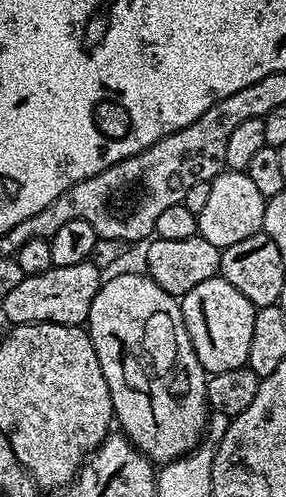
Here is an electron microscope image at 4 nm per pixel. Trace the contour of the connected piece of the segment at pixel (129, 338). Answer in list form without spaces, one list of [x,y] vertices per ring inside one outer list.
[[[140,273],[140,275],[116,275],[113,279],[105,278],[94,297],[94,305],[90,305],[86,330],[90,338],[92,338],[94,353],[98,353],[98,365],[102,365],[102,377],[106,377],[106,385],[110,389],[112,414],[115,422],[118,424],[119,430],[125,437],[156,465],[175,463],[177,459],[182,459],[185,455],[195,451],[208,425],[208,416],[210,414],[208,406],[208,381],[204,367],[200,364],[198,357],[194,353],[194,345],[186,333],[186,325],[180,312],[177,296],[163,291],[146,273]]]

